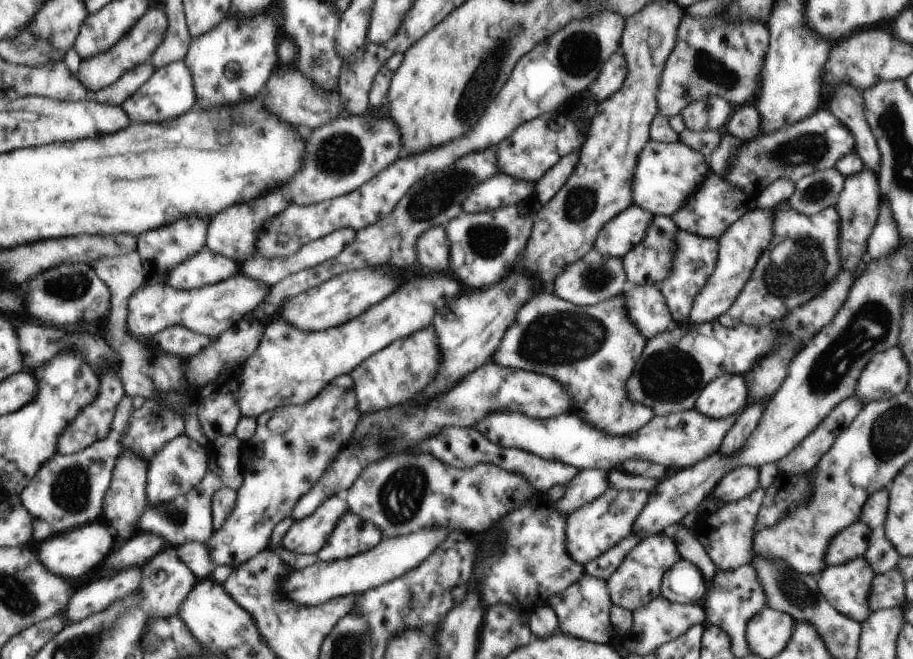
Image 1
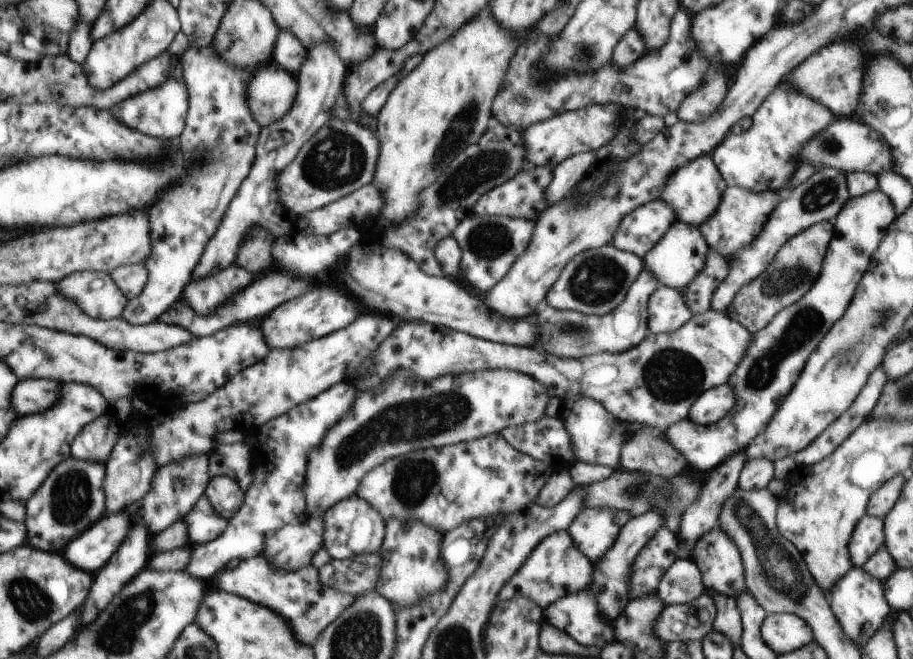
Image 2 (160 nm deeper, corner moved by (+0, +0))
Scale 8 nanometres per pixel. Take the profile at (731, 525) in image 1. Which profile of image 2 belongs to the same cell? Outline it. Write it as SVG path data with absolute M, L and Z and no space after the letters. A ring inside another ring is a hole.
M715 527L694 544L693 562L700 568L705 590L736 598L745 586L742 554L722 528Z

